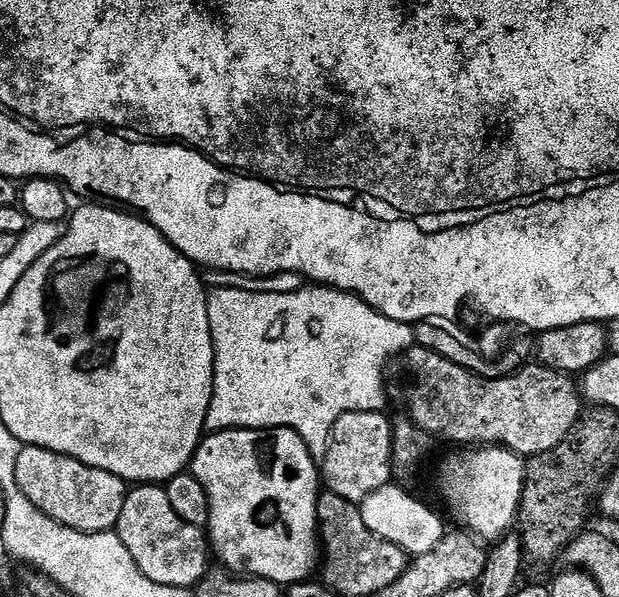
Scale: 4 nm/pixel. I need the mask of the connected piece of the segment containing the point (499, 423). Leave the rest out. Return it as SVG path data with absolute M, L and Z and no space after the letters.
M413 345L407 351L396 355L386 368L384 386L389 400L401 407L403 414L417 427L427 431L429 436L441 435L453 439L456 445L491 445L504 447L521 457L541 455L557 447L566 433L574 429L582 414L582 391L573 376L563 371L551 371L549 367L525 365L519 371L504 375L500 379L484 379L481 375L446 361L446 357L436 355L430 349Z

